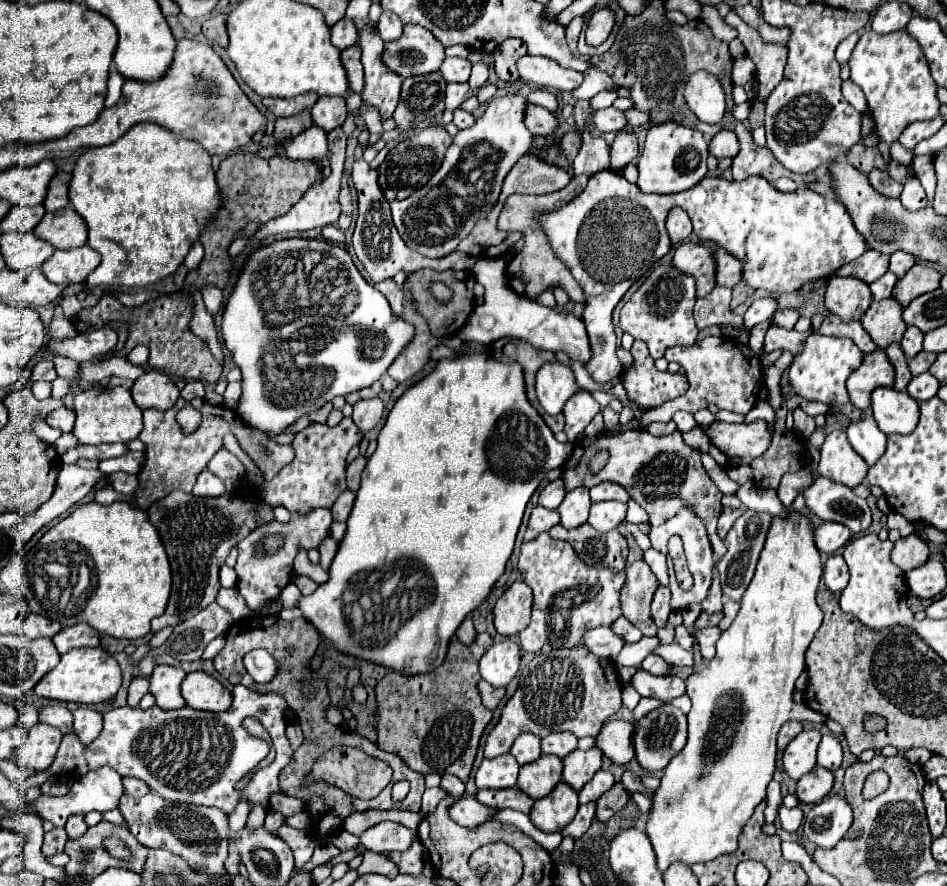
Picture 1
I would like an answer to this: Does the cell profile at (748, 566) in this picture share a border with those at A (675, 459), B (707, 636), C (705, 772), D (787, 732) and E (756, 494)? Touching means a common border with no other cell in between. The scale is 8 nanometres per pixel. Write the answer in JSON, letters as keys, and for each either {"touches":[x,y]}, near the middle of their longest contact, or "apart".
{"A":{"touches":[725,552]},"B":"apart","C":{"touches":[758,559]},"D":"apart","E":{"touches":[760,511]}}

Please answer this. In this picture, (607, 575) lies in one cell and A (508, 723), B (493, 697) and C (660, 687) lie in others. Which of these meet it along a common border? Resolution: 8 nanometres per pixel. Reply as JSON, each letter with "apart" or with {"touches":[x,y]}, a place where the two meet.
{"A":{"touches":[564,647]},"B":"apart","C":"apart"}

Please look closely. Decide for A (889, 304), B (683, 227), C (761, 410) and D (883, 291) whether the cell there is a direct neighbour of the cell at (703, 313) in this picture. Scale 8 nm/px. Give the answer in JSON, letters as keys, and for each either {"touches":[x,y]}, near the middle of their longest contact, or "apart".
{"A":"apart","B":"apart","C":"apart","D":"apart"}

